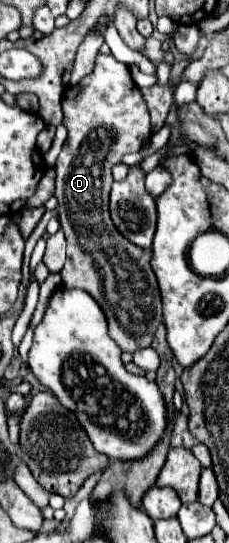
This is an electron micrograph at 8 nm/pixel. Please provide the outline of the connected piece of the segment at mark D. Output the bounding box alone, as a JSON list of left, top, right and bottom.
[53,55,163,353]

